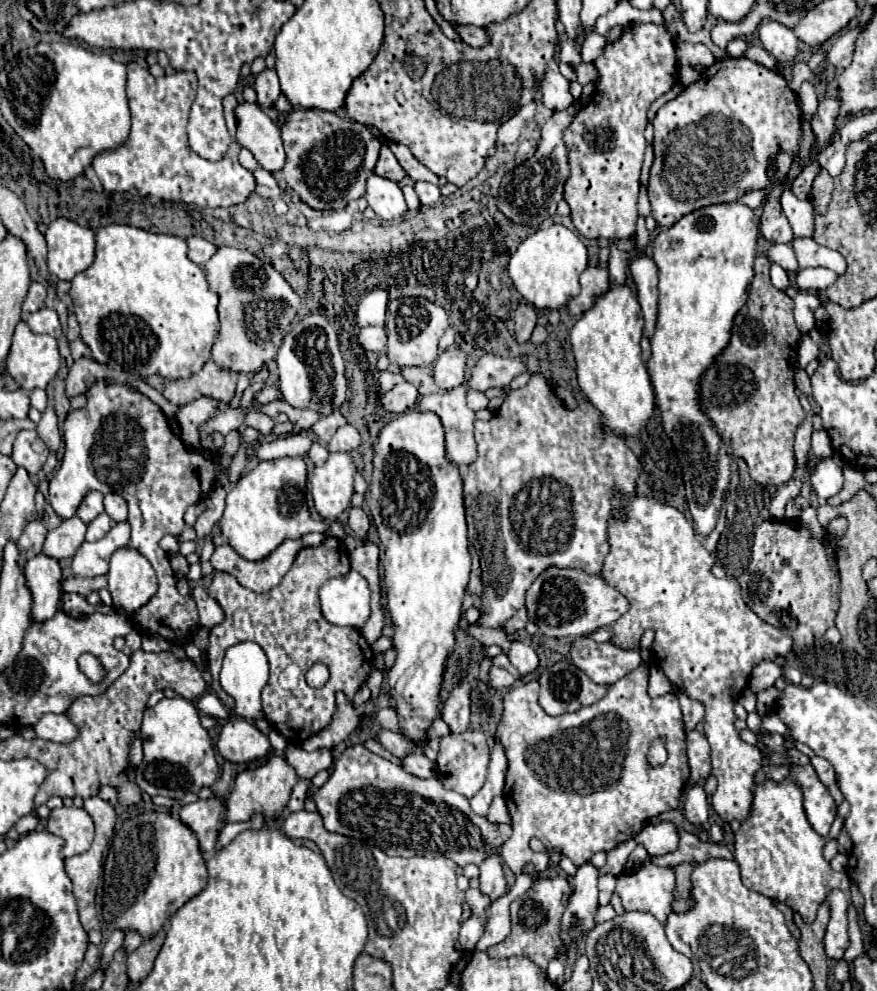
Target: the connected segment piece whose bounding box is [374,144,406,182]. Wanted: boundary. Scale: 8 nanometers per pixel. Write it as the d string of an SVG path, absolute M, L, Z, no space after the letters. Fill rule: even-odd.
M386 144L380 150L380 158L378 158L378 164L376 164L374 172L382 178L392 180L392 182L400 182L406 176L404 168L400 166L400 162L396 162L396 156L392 154L392 150L388 150Z

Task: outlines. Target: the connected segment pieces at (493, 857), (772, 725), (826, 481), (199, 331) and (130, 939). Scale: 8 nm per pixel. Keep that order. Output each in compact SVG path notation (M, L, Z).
M490 852L486 860L480 864L480 890L496 900L500 894L506 892L506 878L502 872L502 862L496 852Z
M764 714L762 716L762 730L768 730L768 732L778 732L780 736L784 738L790 738L790 730L786 728L786 724L778 718L778 714Z
M828 458L810 476L810 486L814 488L814 492L820 498L826 500L826 498L830 498L842 490L842 486L844 486L842 470L832 462L832 458Z
M108 224L108 226L104 226L96 232L96 260L92 262L92 266L88 270L76 274L76 278L70 282L72 284L70 298L72 298L72 304L74 304L74 314L76 314L76 318L80 322L80 328L82 328L82 340L92 350L92 356L94 356L96 362L100 362L104 366L110 366L112 370L122 370L122 372L128 372L128 374L136 374L140 378L148 378L148 376L158 374L166 380L180 380L180 378L190 378L192 374L200 372L200 368L210 360L210 350L212 350L212 346L218 338L218 332L220 332L220 322L218 322L218 312L216 312L218 294L210 288L206 272L198 264L194 264L186 256L186 252L188 252L188 244L182 238L152 234L152 232L134 228L134 226Z
M128 930L122 946L124 946L124 948L126 948L126 952L130 954L130 952L132 952L132 950L136 950L142 942L144 942L144 936L140 936L136 930Z

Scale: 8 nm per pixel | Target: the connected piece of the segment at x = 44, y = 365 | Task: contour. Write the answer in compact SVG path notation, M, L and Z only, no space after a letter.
M20 322L14 332L6 366L22 390L30 392L34 388L46 388L60 368L56 338L32 334L28 324Z

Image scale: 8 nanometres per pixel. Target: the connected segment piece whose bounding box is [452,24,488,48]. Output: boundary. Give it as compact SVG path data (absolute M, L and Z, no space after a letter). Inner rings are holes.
M452 24L452 26L456 30L456 34L460 34L460 38L470 46L478 48L478 46L484 46L484 42L488 42L484 30L478 26L462 26L462 24Z

